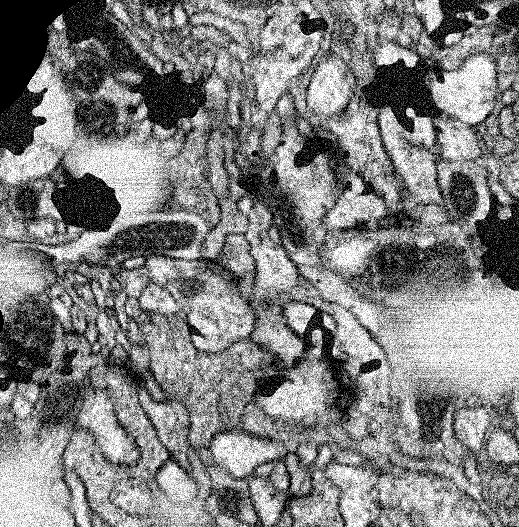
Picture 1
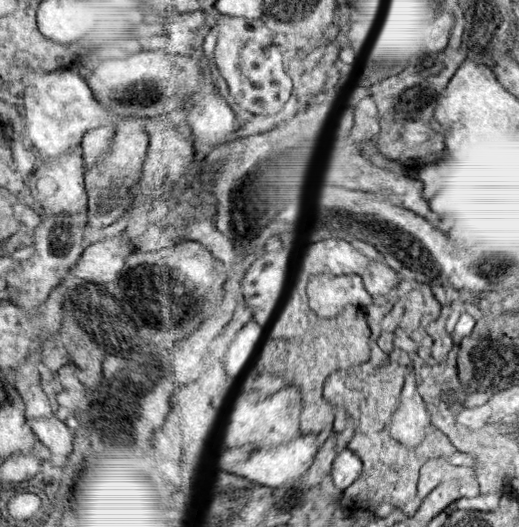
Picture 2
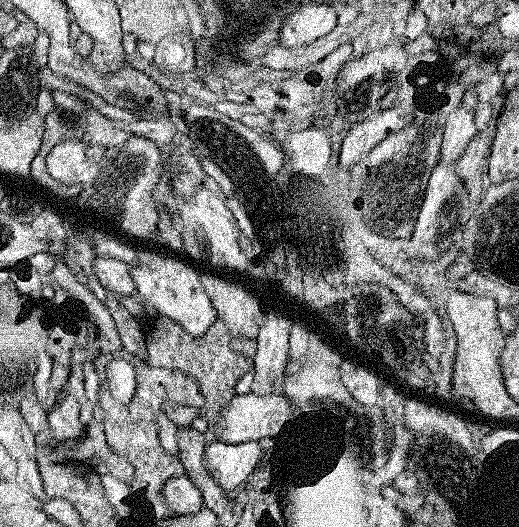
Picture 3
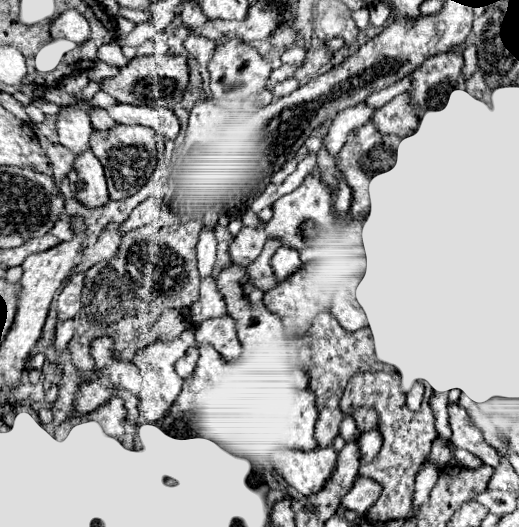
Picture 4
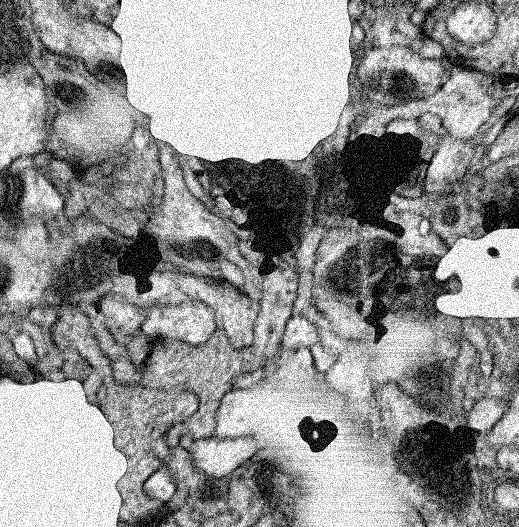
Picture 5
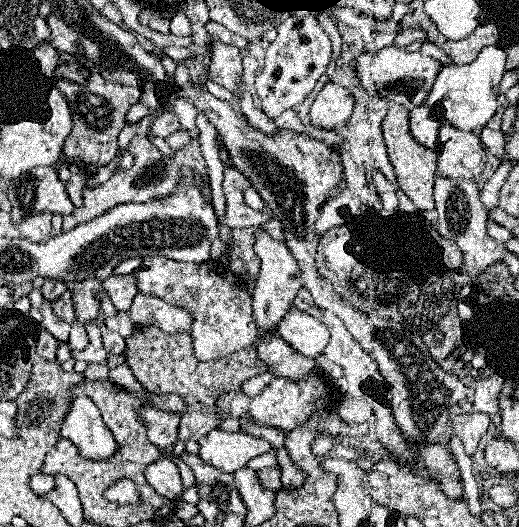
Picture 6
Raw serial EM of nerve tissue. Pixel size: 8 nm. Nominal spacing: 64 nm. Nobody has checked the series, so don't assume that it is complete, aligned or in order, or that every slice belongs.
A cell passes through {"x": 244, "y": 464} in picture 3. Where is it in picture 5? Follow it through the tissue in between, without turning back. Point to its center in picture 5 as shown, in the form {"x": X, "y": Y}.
{"x": 218, "y": 459}

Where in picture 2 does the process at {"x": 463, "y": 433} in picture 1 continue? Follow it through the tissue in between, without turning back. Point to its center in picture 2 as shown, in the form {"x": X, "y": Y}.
{"x": 54, "y": 435}

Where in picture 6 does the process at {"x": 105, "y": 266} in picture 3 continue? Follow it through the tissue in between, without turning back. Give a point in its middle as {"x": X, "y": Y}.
{"x": 123, "y": 289}

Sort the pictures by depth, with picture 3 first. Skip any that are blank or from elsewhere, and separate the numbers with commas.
3, 4, 5, 2, 6, 1

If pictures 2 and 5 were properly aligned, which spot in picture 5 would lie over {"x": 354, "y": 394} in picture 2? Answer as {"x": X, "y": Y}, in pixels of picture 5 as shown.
{"x": 160, "y": 418}

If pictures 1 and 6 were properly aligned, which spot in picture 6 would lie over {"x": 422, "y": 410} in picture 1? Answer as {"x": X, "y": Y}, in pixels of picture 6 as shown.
{"x": 416, "y": 416}

